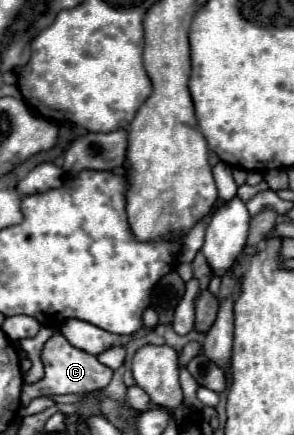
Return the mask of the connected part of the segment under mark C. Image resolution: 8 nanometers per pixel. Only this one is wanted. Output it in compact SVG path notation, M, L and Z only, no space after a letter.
M64 335L50 337L44 343L40 359L42 359L42 365L44 365L44 377L36 383L30 383L30 385L22 387L22 405L28 405L32 399L40 397L40 393L46 395L46 397L52 397L52 395L66 395L66 393L98 391L98 389L104 389L112 379L112 369L110 367L102 365L94 355L72 347L66 341Z

